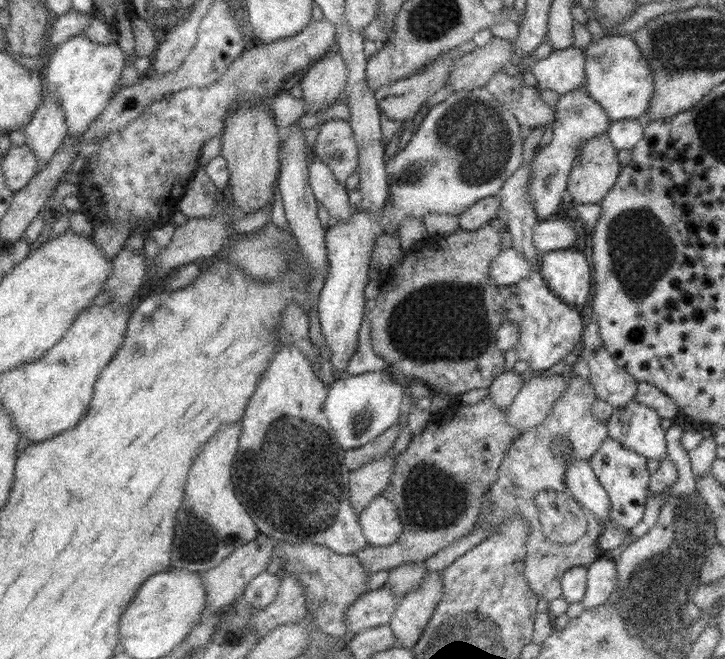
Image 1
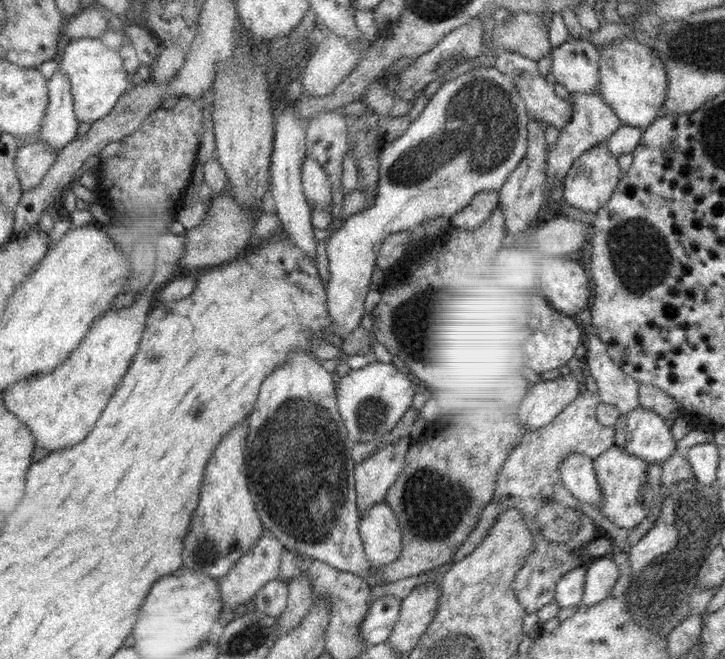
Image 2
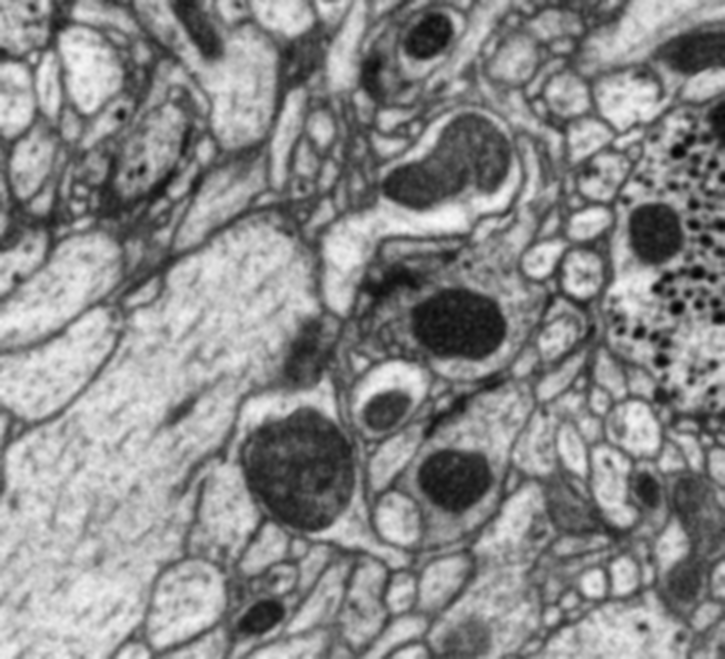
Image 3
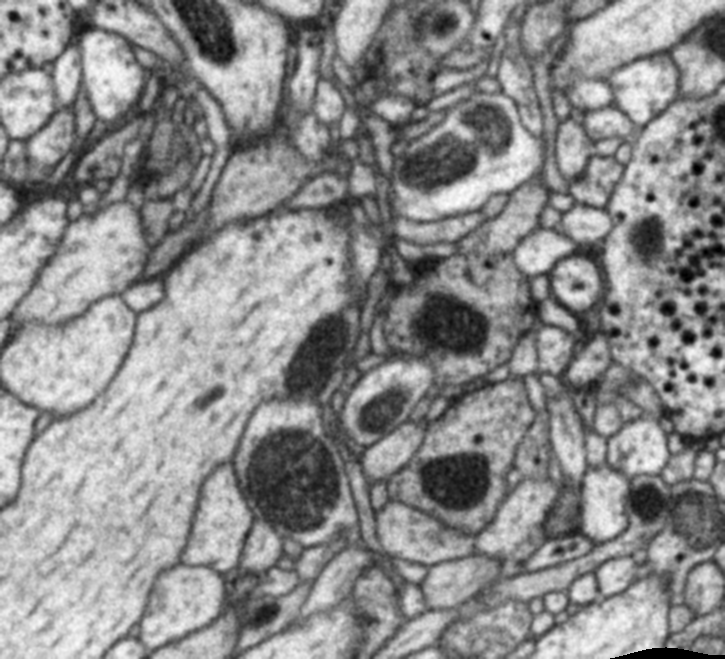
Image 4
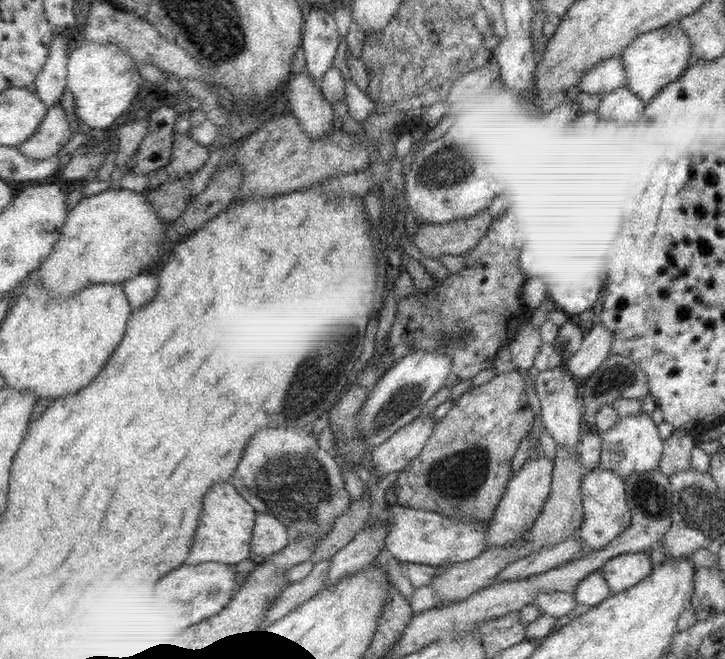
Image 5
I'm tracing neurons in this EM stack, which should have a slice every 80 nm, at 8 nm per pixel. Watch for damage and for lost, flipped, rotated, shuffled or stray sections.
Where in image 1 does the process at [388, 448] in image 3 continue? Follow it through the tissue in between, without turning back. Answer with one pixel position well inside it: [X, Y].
[369, 482]

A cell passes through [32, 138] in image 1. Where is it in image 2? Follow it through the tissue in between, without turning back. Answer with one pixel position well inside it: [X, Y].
[62, 127]

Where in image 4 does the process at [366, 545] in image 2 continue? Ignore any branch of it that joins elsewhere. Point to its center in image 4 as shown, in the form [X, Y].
[404, 532]

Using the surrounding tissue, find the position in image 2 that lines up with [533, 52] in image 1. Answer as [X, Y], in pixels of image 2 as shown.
[542, 39]

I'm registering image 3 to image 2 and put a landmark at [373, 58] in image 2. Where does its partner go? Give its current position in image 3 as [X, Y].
[367, 84]

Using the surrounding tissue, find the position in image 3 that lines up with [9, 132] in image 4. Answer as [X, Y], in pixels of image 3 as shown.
[0, 133]

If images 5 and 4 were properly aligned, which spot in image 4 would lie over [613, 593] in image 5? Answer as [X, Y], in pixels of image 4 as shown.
[605, 595]

